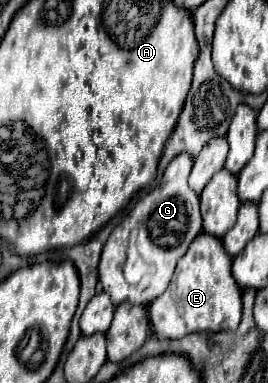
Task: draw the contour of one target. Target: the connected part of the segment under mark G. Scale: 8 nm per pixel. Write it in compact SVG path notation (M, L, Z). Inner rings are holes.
M188 154L176 156L156 190L148 192L138 204L132 208L128 218L114 228L110 234L102 258L98 264L98 278L102 282L104 292L110 294L112 304L118 306L122 302L132 304L150 304L156 296L160 296L174 274L176 262L180 256L188 250L190 242L202 232L202 216L198 208L198 194L188 186L188 176L192 170L194 160ZM132 230L138 230L138 252L142 256L142 262L136 268L136 278L126 278L126 260L128 260L128 236Z

